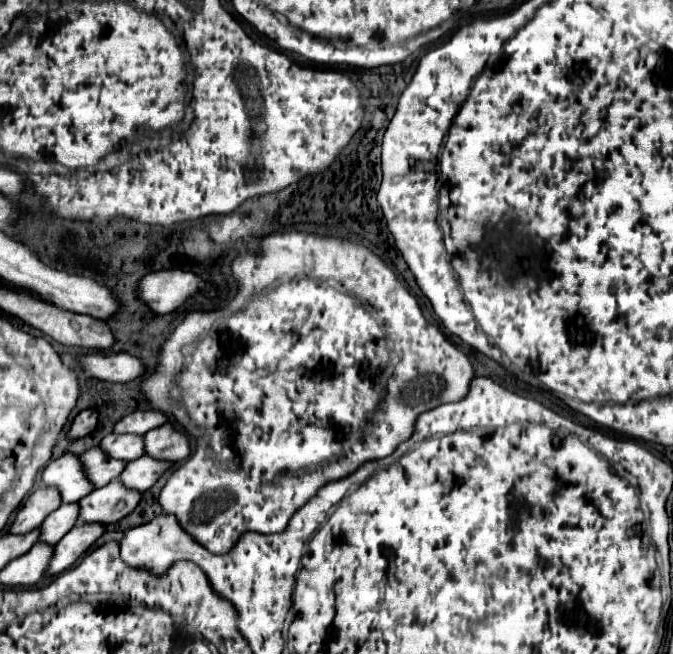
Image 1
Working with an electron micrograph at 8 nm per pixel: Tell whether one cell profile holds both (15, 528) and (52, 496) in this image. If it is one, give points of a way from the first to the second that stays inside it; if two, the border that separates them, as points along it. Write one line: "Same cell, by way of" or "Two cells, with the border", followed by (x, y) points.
Same cell, by way of (19, 528)

